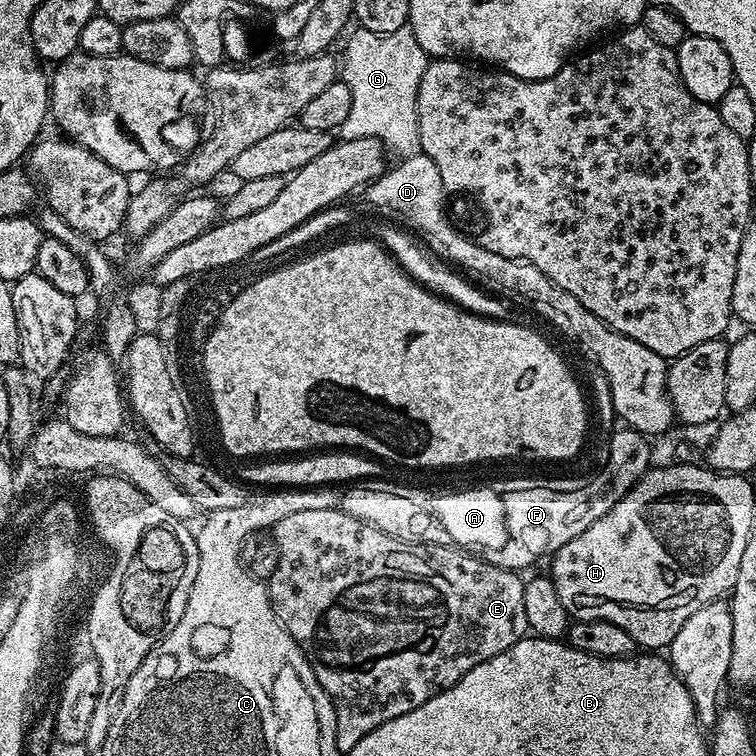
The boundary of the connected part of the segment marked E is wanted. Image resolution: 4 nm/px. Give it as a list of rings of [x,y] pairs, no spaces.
[[[339,507],[287,515],[282,521],[273,525],[270,531],[278,546],[278,570],[274,570],[274,574],[266,581],[268,597],[274,606],[274,614],[298,642],[318,682],[327,690],[333,701],[339,702],[336,704],[336,745],[342,754],[354,750],[354,746],[358,746],[358,742],[362,742],[362,738],[366,738],[370,730],[402,714],[410,714],[410,710],[422,706],[442,690],[454,686],[458,678],[474,670],[478,662],[486,662],[486,658],[494,658],[494,654],[502,650],[510,650],[514,642],[523,640],[529,635],[530,629],[526,622],[526,609],[522,598],[524,580],[521,573],[492,565],[491,562],[481,559],[471,551],[461,550],[456,546],[430,543],[407,544],[406,541],[400,541],[398,538],[390,538],[390,534],[382,534],[382,530],[358,518],[350,518],[350,514],[346,514]]]

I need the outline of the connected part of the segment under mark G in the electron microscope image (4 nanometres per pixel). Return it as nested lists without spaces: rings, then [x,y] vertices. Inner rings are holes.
[[[405,26],[390,34],[374,34],[370,30],[357,27],[356,32],[349,31],[348,45],[342,56],[342,79],[350,86],[352,102],[350,114],[346,122],[338,130],[343,139],[376,138],[380,139],[389,153],[397,152],[397,157],[403,158],[420,152],[420,135],[418,134],[418,114],[416,99],[418,86],[422,82],[422,74],[428,68],[430,58],[418,46],[418,38],[414,38],[412,29]]]

